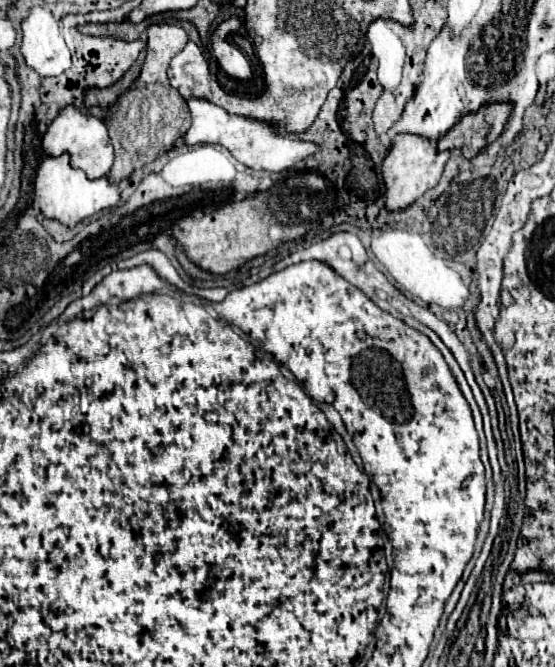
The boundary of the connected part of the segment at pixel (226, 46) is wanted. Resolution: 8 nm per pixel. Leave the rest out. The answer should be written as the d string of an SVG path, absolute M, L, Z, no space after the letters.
M234 17L222 25L218 25L218 29L212 33L212 49L214 49L214 57L218 59L220 67L234 79L240 81L248 81L252 79L252 67L246 61L246 57L240 53L240 49L232 43L226 41L226 35L236 31L240 27L240 21Z

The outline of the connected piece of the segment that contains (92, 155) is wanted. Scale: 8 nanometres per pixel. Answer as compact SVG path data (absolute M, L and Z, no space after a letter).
M64 107L58 113L58 117L48 125L48 131L42 139L42 149L44 149L46 155L68 153L70 155L70 165L74 169L82 169L88 179L106 177L110 167L112 167L112 159L114 159L114 149L110 145L108 129L106 129L104 121L100 121L96 117L90 117L90 115L82 115L74 107Z

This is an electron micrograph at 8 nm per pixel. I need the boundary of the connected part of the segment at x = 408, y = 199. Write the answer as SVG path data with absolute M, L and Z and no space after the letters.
M396 135L394 145L382 163L382 177L384 177L384 185L386 185L386 209L402 211L402 209L410 207L418 197L422 197L428 189L436 187L448 157L450 157L450 151L438 153L434 149L434 143L424 137Z

